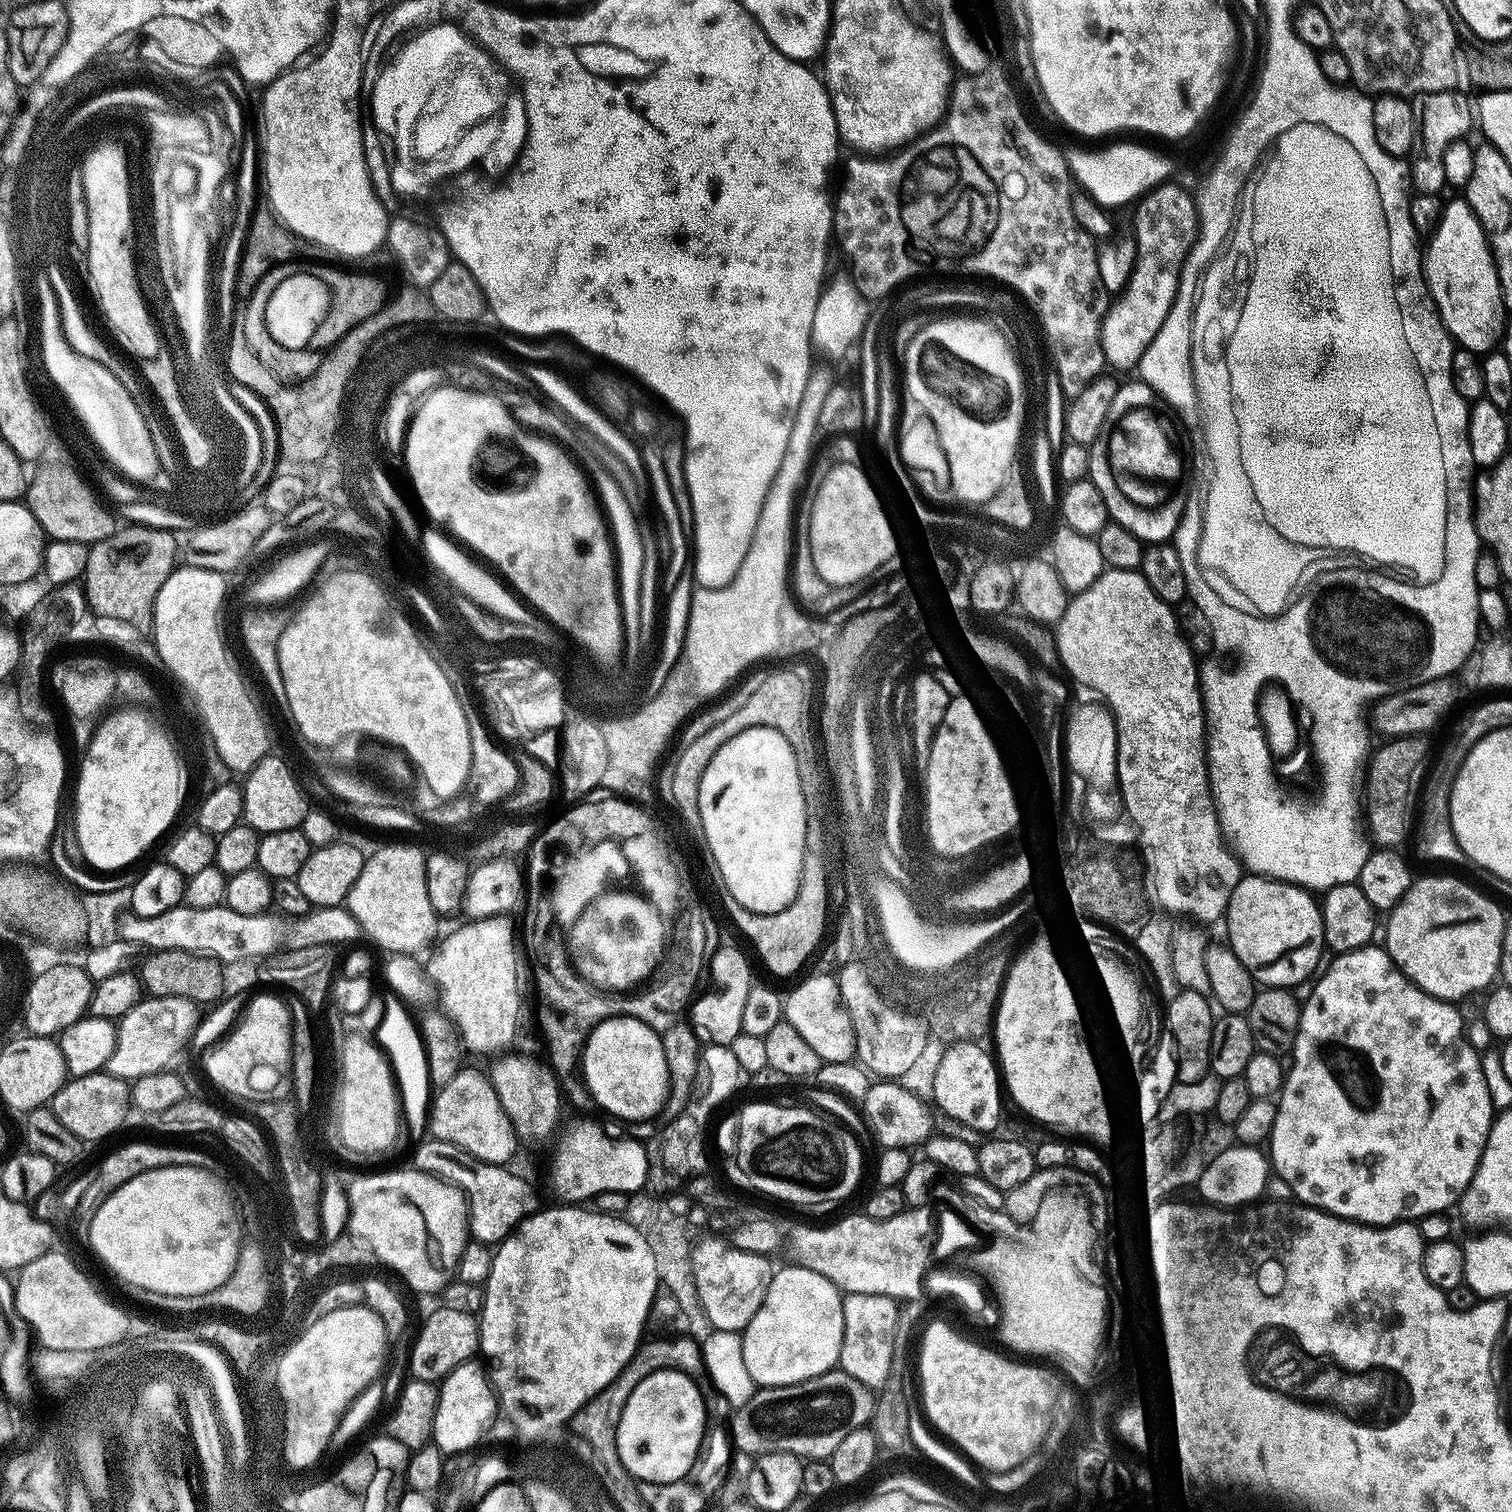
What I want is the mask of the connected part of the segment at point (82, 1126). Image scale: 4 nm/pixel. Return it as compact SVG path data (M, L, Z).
M107 1070L91 1072L85 1076L74 1076L64 1081L64 1085L50 1101L52 1113L79 1140L104 1140L112 1136L124 1124L130 1111L129 1081L111 1076Z

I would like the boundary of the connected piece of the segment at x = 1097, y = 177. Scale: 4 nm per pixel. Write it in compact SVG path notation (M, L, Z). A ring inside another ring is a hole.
M1116 142L1109 148L1100 148L1097 152L1087 152L1084 148L1067 149L1066 159L1069 173L1074 177L1075 183L1097 204L1108 210L1139 201L1141 196L1163 184L1161 176L1168 172L1167 164L1160 160L1160 157L1143 149L1127 148L1122 142Z

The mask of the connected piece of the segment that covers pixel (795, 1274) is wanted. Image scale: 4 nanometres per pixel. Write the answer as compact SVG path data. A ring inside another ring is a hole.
M789 1266L781 1272L771 1273L760 1302L750 1322L742 1329L741 1348L745 1372L756 1386L773 1388L805 1380L806 1348L813 1338L811 1326L815 1324L820 1304L812 1293L812 1271Z

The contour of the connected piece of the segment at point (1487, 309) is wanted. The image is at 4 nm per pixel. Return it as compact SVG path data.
M1467 199L1452 200L1445 206L1436 224L1436 233L1422 253L1426 292L1432 295L1435 311L1439 312L1449 336L1470 352L1487 354L1493 351L1504 332L1506 305L1492 245Z

